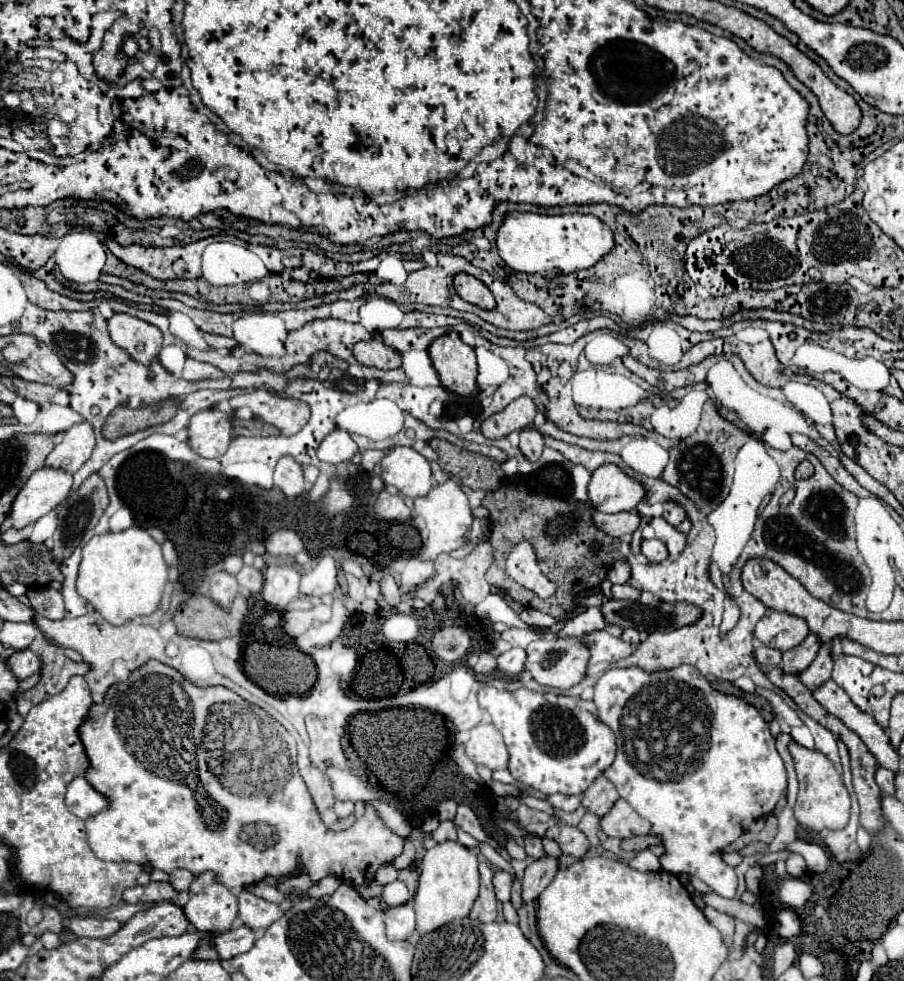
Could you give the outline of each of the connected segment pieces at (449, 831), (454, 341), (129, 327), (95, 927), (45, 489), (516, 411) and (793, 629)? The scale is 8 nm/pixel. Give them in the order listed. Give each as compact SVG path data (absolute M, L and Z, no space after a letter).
M446 820L446 822L440 822L438 830L436 830L436 832L432 832L432 838L434 838L436 842L458 840L458 838L456 838L456 826L454 826L454 822L450 822L450 820Z
M456 332L436 338L428 348L434 370L446 390L470 398L480 392L476 386L476 354L474 348L464 344Z
M114 314L108 320L108 332L112 342L126 350L132 360L148 366L158 358L162 348L162 332L152 324L128 314Z
M96 916L64 920L64 928L70 928L76 936L88 936L88 938L108 938L114 932L118 932L120 926L122 926L122 922L118 922L118 920L96 918Z
M40 468L38 472L34 472L12 502L8 514L12 528L20 530L46 516L66 500L70 488L72 474L68 472L62 472L58 468Z
M520 396L518 400L510 402L502 412L486 418L482 422L482 434L486 438L504 438L514 430L524 430L528 426L532 426L534 422L534 402L528 396Z
M768 610L768 614L756 624L754 630L756 640L780 652L798 646L808 634L808 624L802 618L778 610Z

